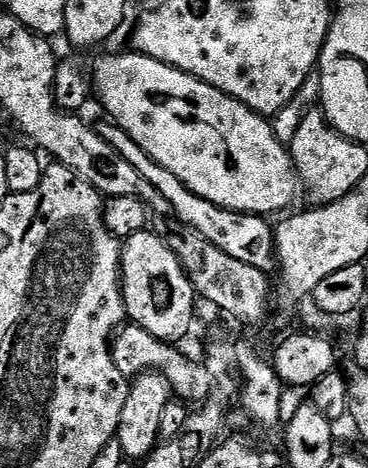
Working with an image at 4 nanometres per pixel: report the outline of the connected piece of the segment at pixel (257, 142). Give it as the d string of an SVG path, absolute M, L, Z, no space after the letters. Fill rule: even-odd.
M128 52L128 54L107 54L104 58L96 60L95 70L93 66L93 94L97 102L99 98L100 104L107 109L107 114L111 117L108 119L114 125L120 126L150 158L157 160L157 164L161 164L161 168L169 168L169 172L173 172L173 176L177 176L177 180L181 180L181 184L185 184L185 188L189 188L197 196L201 196L205 200L209 200L226 210L235 210L238 214L257 214L260 216L272 216L271 214L285 209L294 200L295 186L297 187L295 166L291 162L288 147L283 145L280 140L277 140L277 136L274 135L272 123L264 115L253 112L245 104L233 100L233 96L229 96L225 92L205 84L200 78L194 78L192 74L181 72L161 60L153 60L144 54L134 52Z

